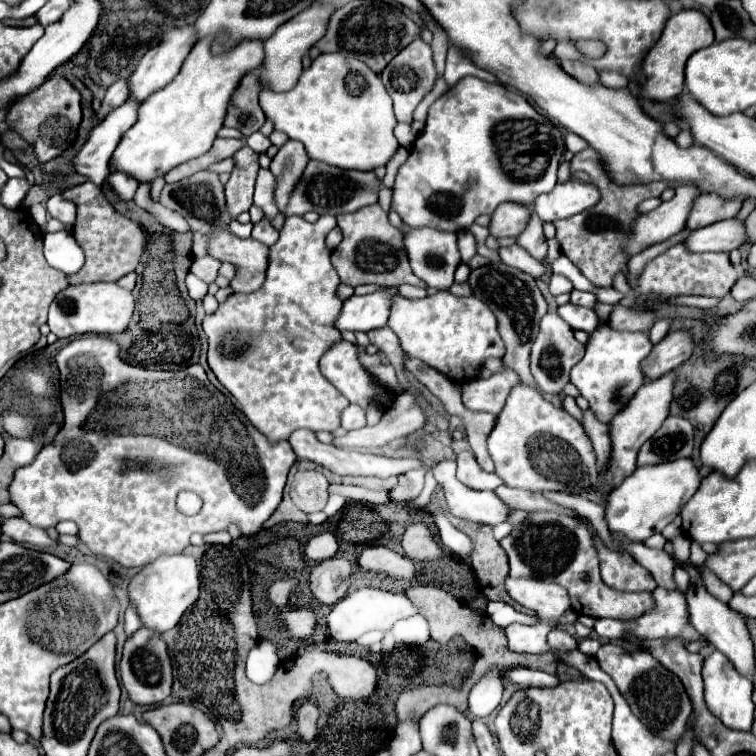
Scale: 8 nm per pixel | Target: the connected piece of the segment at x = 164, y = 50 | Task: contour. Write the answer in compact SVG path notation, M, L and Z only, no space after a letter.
M183 26L163 34L161 42L151 46L129 78L131 96L139 102L149 98L159 88L167 86L181 70L183 60L195 46L193 26Z

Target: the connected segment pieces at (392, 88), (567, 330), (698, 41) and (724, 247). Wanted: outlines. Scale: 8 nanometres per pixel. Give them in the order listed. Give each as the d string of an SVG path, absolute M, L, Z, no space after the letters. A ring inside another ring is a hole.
M417 38L415 42L411 42L405 50L401 50L401 52L387 64L387 68L381 72L381 78L383 78L383 84L385 84L387 92L389 92L389 96L393 98L397 122L407 122L407 124L411 124L413 110L415 110L417 104L423 100L423 96L433 88L435 78L437 78L429 44L425 44L421 38Z
M547 312L541 320L541 332L533 342L533 350L531 350L531 372L539 388L551 394L561 394L563 386L569 382L571 368L583 358L583 352L585 352L585 346L575 340L571 326L565 320L561 320L559 314Z
M681 10L679 14L671 16L667 20L667 26L659 38L659 42L649 50L645 62L643 62L643 74L647 76L647 82L641 86L641 94L649 100L657 100L657 102L667 102L673 100L675 96L679 96L683 92L683 70L685 70L685 62L687 58L705 48L711 46L715 40L713 28L709 18L699 12L699 10Z
M731 218L693 230L685 240L685 246L691 252L731 252L735 248L741 248L745 244L745 238L745 222Z

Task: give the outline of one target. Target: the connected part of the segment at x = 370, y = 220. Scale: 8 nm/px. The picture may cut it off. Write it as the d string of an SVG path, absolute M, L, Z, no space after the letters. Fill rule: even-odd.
M379 204L365 206L353 214L337 216L337 226L343 230L343 242L333 250L331 262L343 284L349 286L377 284L377 286L395 286L395 288L401 284L413 284L425 288L423 280L419 280L411 272L401 232L395 226L391 226L387 212Z

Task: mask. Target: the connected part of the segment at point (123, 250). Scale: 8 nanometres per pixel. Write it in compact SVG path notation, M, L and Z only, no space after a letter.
M83 182L79 186L73 186L61 194L63 198L71 200L77 206L77 222L73 226L73 236L85 250L85 266L77 272L67 276L69 284L83 284L83 282L117 282L125 274L133 272L141 260L141 254L145 252L147 234L145 230L119 214L109 200L105 198L103 190L91 182Z

